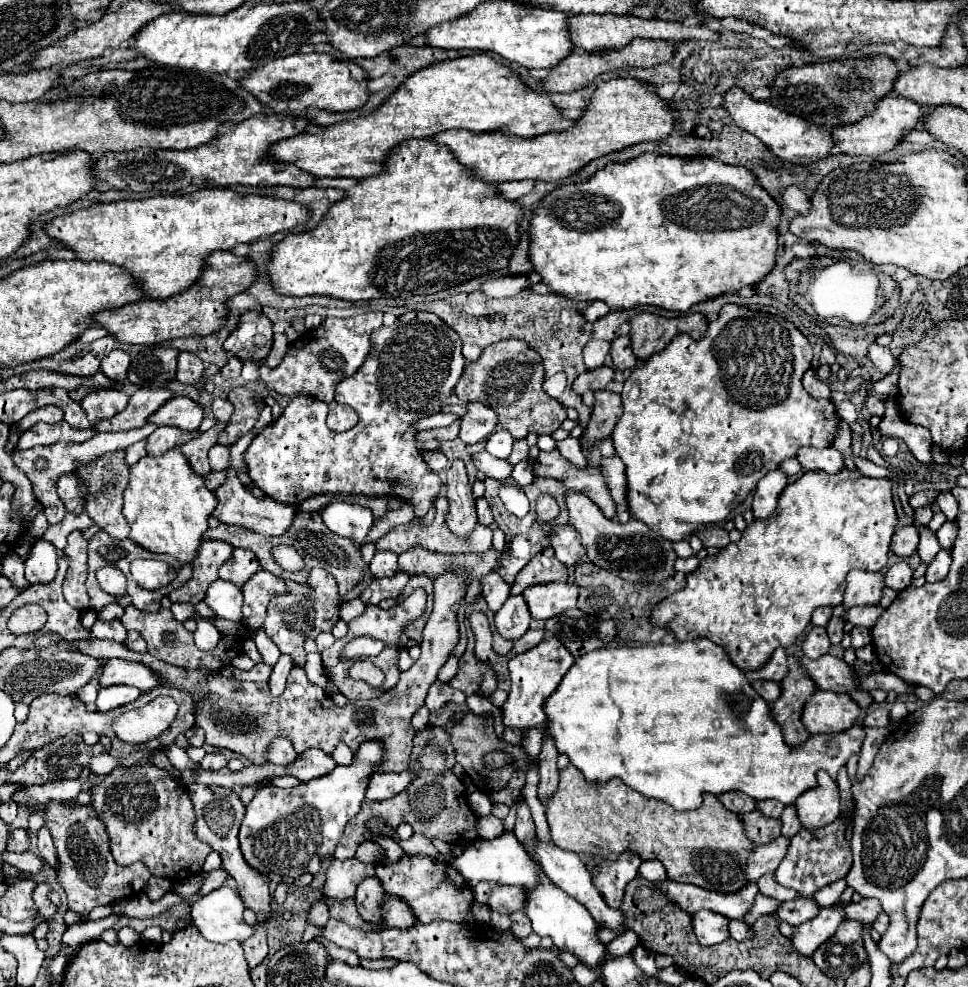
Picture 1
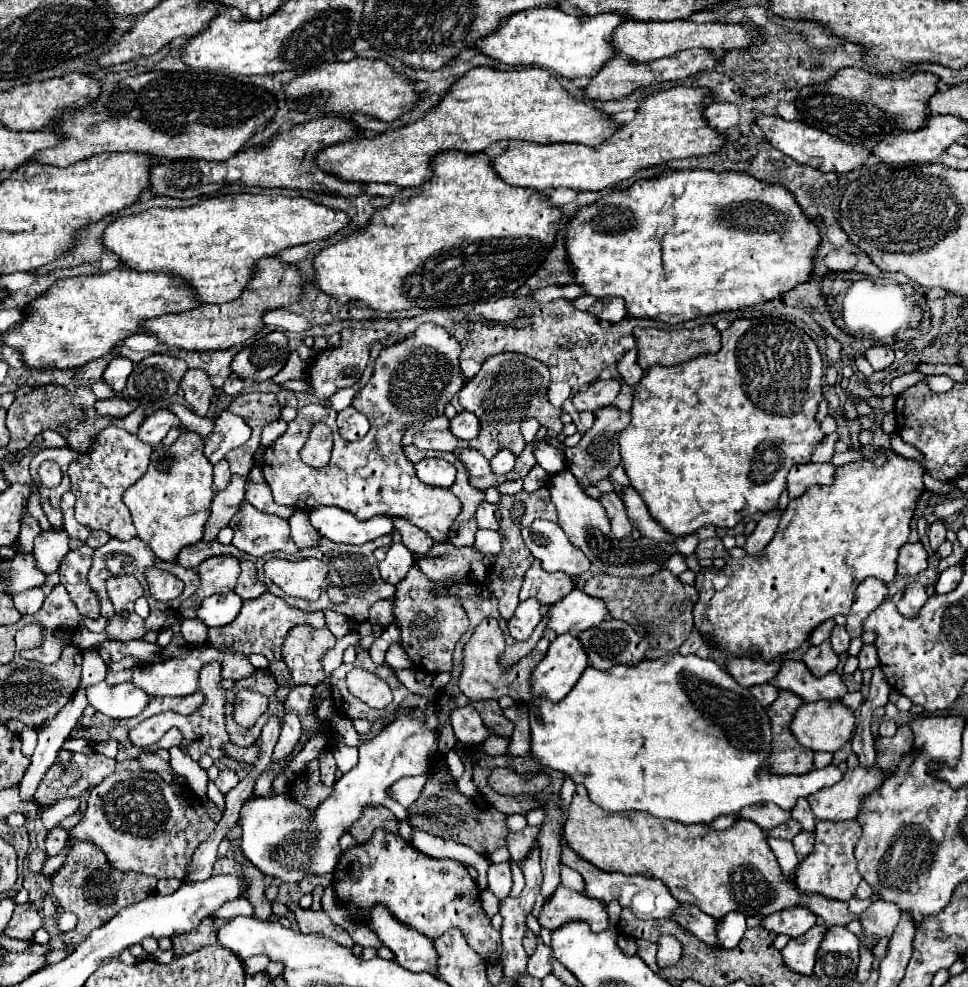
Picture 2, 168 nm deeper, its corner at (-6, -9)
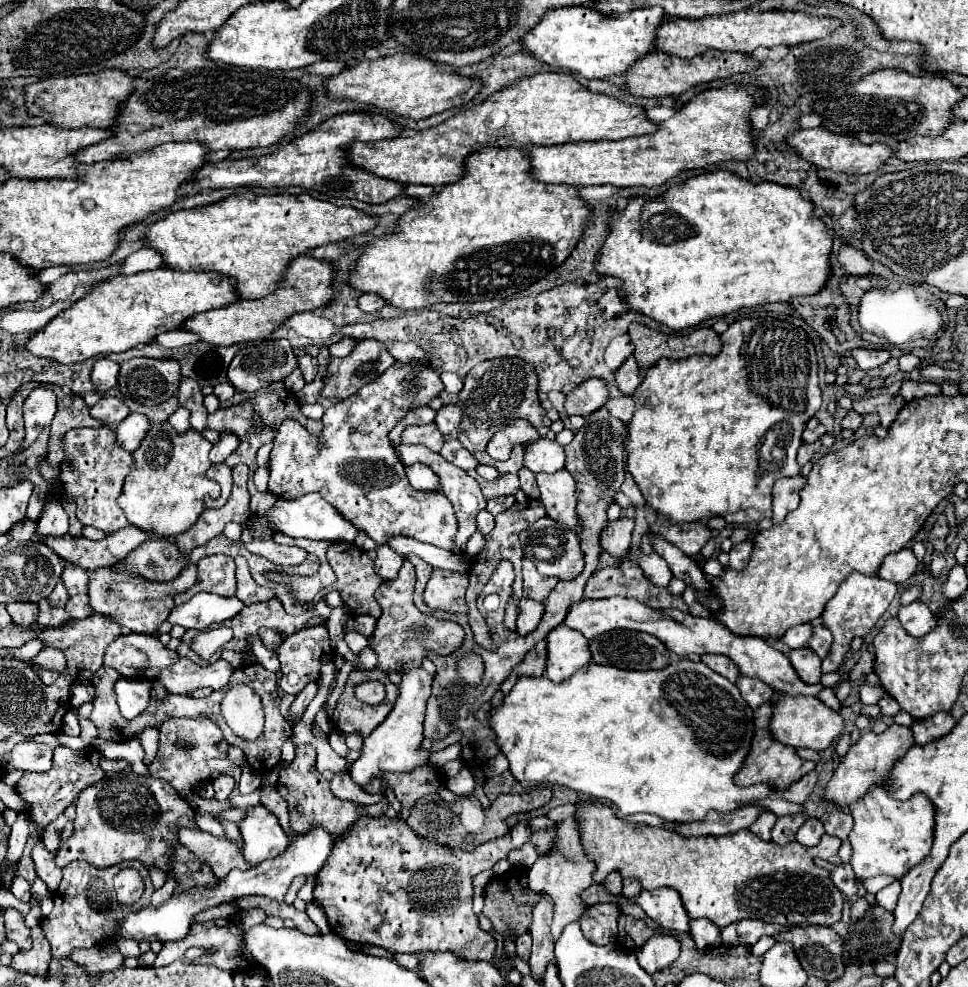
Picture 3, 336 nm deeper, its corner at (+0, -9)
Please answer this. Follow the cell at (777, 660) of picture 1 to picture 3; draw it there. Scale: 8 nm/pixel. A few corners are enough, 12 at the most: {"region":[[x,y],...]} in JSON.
{"region":[[703,654],[701,662],[731,680],[741,676],[727,656]]}

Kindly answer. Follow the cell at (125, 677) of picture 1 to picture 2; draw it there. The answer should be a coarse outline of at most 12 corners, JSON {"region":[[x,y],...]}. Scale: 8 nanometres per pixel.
{"region":[[219,650],[135,668],[131,680],[149,696],[191,696],[199,670]]}

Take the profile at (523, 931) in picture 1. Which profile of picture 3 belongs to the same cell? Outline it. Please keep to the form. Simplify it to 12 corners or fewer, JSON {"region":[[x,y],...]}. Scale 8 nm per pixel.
{"region":[[525,932],[517,938],[517,956],[529,960],[531,934]]}

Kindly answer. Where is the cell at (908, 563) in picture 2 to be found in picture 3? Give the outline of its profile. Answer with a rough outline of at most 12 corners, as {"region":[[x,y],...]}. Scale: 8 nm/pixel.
{"region":[[911,548],[889,554],[879,576],[897,584],[915,576],[919,560]]}

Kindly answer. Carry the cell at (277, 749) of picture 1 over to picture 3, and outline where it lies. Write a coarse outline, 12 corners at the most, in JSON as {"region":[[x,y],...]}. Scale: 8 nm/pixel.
{"region":[[309,682],[289,706],[291,718],[301,718],[313,696],[317,682]]}

